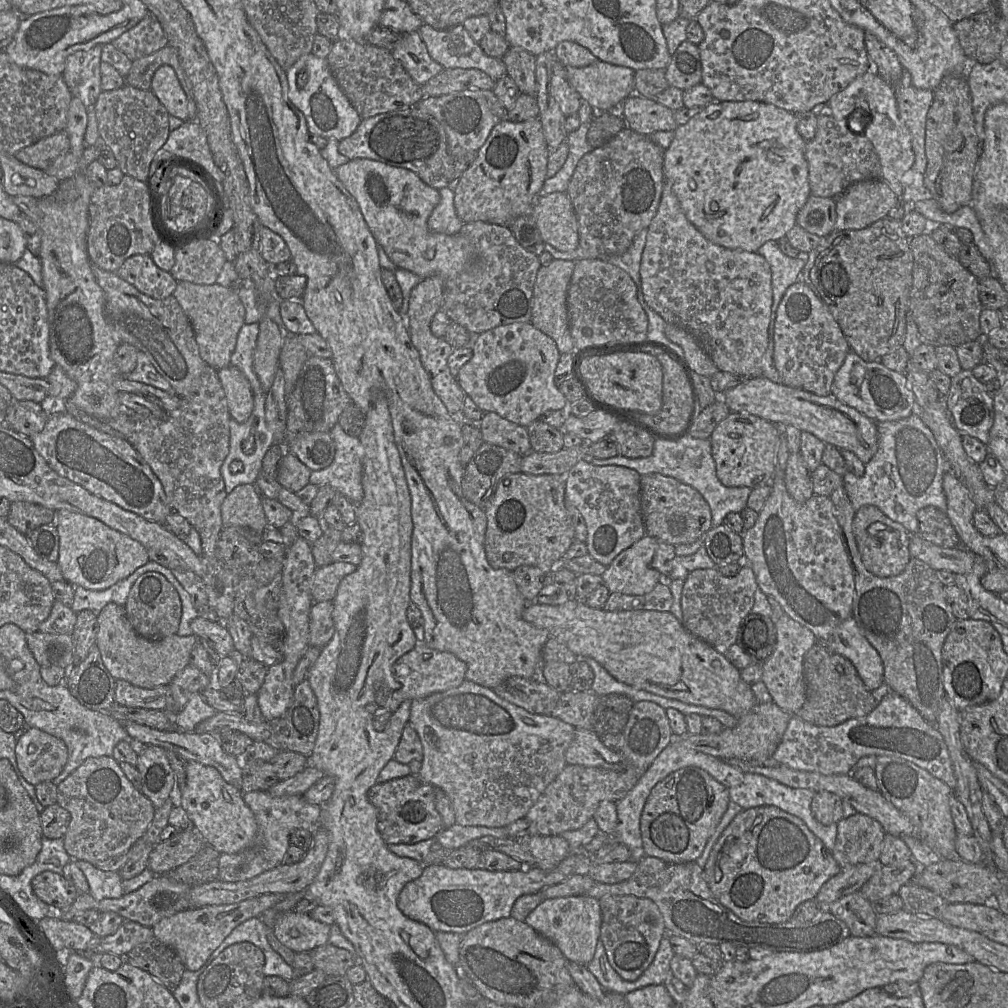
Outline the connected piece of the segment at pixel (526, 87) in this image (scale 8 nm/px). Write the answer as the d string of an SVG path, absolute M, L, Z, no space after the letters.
M510 47L502 58L507 75L515 82L521 93L535 96L536 57L519 47Z

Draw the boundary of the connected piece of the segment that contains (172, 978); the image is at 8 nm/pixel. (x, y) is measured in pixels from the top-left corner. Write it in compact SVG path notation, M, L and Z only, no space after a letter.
M156 938L134 947L125 960L148 972L170 992L177 988L186 970L176 951Z

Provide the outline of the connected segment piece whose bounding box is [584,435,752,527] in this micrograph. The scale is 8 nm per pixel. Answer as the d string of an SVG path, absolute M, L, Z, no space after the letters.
M688 435L677 441L656 439L652 455L645 458L627 458L617 455L608 459L584 459L596 466L617 465L637 471L641 476L658 473L675 478L696 489L710 506L712 526L720 526L729 513L741 513L747 507L748 497L752 491L748 487L726 487L716 475L716 465L712 457L710 439L697 439Z

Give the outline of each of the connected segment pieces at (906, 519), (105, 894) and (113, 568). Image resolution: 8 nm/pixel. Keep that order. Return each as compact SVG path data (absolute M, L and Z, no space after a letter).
M917 412L897 421L876 422L876 426L877 452L865 464L863 476L845 473L845 491L855 512L862 506L873 505L888 518L900 523L911 535L916 535L919 527L917 512L921 508L933 506L947 512L942 480L944 473L950 470L949 464Z
M84 860L75 861L89 884L89 894L96 900L118 899L124 895L122 879L116 871L102 871Z
M61 509L54 511L54 526L59 535L57 563L64 580L73 586L105 590L150 561L147 550L141 543L96 518Z

